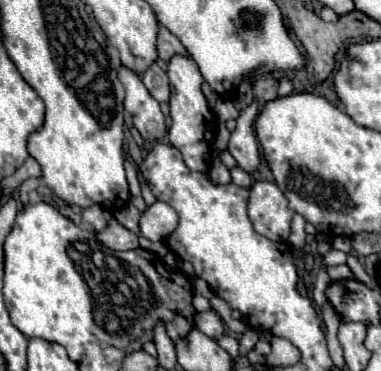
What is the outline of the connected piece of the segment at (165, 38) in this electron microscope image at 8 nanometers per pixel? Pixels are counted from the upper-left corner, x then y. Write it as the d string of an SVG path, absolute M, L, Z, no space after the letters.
M165 26L159 28L159 42L157 42L157 50L159 50L159 58L163 62L169 62L173 56L181 54L181 56L189 56L185 46L179 42L177 36L173 36Z

